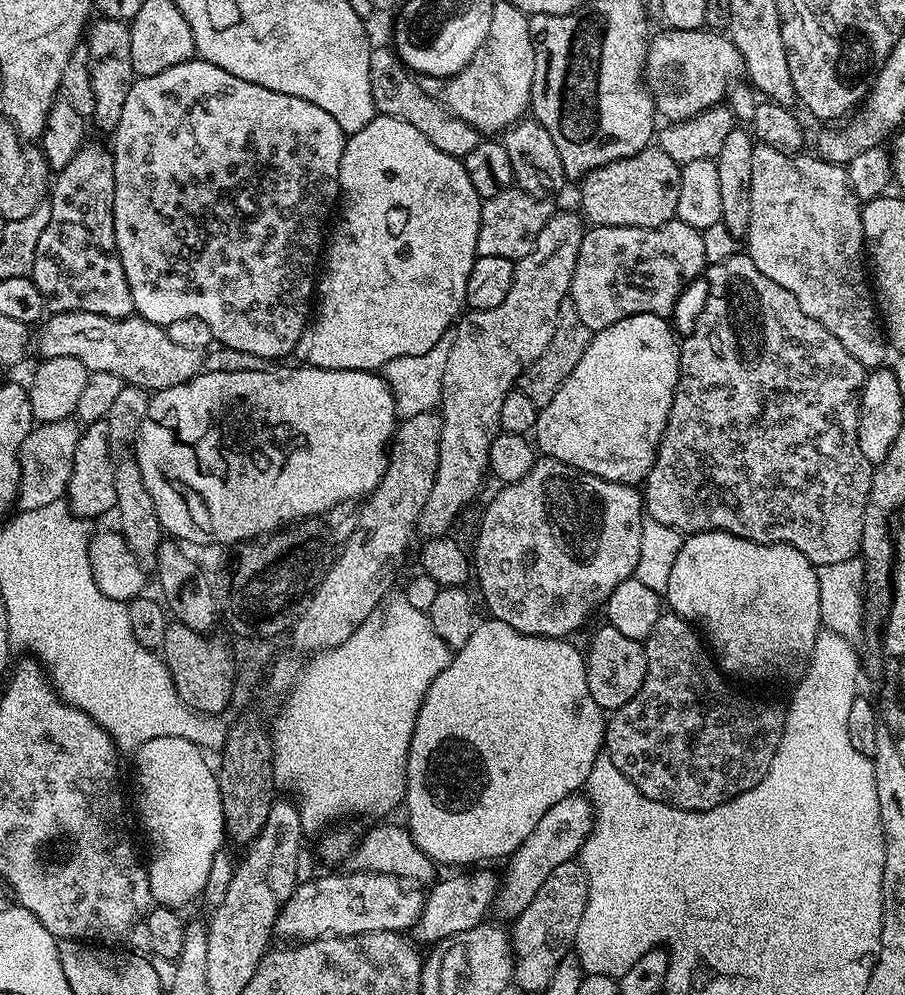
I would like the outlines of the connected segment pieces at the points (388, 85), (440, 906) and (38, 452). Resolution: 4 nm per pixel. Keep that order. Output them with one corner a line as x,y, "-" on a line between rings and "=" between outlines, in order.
376,46
372,49
370,94
374,94
374,106
379,115
410,122
410,126
414,126
414,130
422,130
422,134
426,134
426,138
430,138
430,142
438,146
438,150
442,150
442,154
463,158
466,154
470,154
470,150
474,150
474,146
478,146
478,142
482,139
481,133
477,132
474,126
462,122
462,118
449,112
444,105
430,98
430,94
426,94
422,86
418,86
416,76
400,63
399,56
391,47
=
476,866
471,870
460,870
457,876
448,876
437,879
435,883
427,889
426,897
424,899
424,912
416,919
416,924
410,929
410,936
417,945
434,946
440,940
450,938
454,934
462,934
463,932
470,932
479,929
485,923
484,915
493,911
496,903
496,893
498,891
498,876
491,872
491,867
=
72,418
49,424
37,423
32,432
26,434
20,443
19,511
38,510
38,506
50,506
50,502
65,499
80,434
77,421

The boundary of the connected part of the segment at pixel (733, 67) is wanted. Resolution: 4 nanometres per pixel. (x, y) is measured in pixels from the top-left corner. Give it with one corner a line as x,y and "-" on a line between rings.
668,28
651,37
648,42
648,53
644,63
643,81
648,93
656,104
656,111
665,121
675,122
694,118
694,114
702,114
702,110
713,108
727,97
730,86
741,79
744,72
742,54
733,46
727,35
716,30
674,30

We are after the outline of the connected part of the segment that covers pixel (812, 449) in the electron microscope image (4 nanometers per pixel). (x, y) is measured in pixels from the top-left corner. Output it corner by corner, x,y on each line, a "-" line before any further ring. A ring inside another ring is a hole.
747,254
728,256
717,264
709,263
706,268
708,276
708,292
712,297
704,304
696,325
688,337
679,341
680,373
678,386
674,390
674,398
670,406
668,421
664,427
664,436
660,439
660,449
656,452
656,461
648,471
647,480
642,484
642,495
646,512
651,519
662,522
662,526
670,526
681,534
693,532
729,532
738,538
753,540
759,544
789,544
802,554
816,568
831,566
833,562
846,562
859,556
862,542
862,522
868,505
868,495
872,485
874,466
862,454
862,446
858,446
858,414
860,413
860,391
864,385
866,369
858,358
854,358
822,326
822,322
814,322
802,306
798,306
798,298
790,294
774,278
766,278
758,266
754,266

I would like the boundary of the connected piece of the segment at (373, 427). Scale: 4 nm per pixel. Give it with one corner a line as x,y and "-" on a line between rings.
307,366
295,367
273,367
266,372
201,371
191,376
185,384
164,388
149,399
148,414
136,435
136,461
142,470
142,482
146,482
146,490
150,490
150,498
156,507
160,527
169,537
185,545
229,544
229,546
235,546
241,542
252,542
257,538
263,538
289,524
295,524
297,520
319,517
338,504
356,502
356,499
359,501
376,489
388,465
388,449
392,443
392,433
396,431
398,423
395,400
389,384
383,375
372,370
355,372
352,368
330,370

